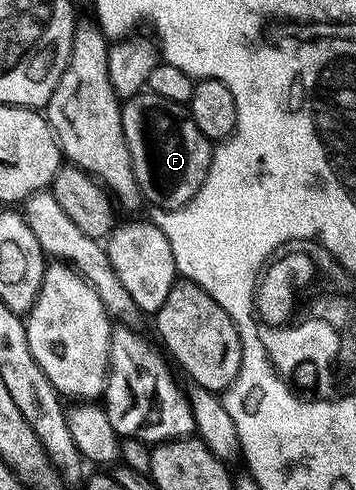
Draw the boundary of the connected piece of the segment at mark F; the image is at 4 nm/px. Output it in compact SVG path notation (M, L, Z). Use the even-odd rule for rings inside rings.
M148 91L137 93L122 104L121 122L142 198L161 211L181 209L207 179L214 150L209 138L195 127L186 106Z

